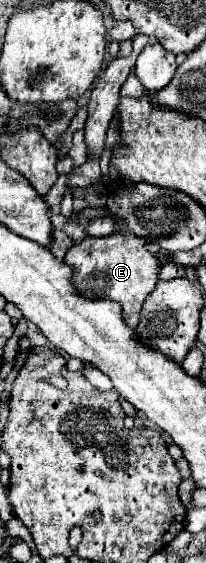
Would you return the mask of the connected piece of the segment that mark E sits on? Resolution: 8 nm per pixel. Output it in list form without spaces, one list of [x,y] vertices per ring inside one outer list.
[[[122,233],[82,239],[68,249],[64,263],[74,269],[72,285],[80,291],[80,295],[90,299],[112,299],[122,305],[124,317],[130,317],[142,309],[144,299],[156,287],[160,267],[160,261],[146,249],[144,239]]]

